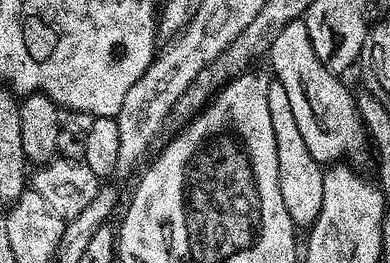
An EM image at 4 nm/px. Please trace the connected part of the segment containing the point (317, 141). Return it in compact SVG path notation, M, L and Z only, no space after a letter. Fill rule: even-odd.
M305 18L284 25L284 29L276 33L276 41L270 43L269 59L269 70L273 78L284 85L292 104L292 114L296 116L296 126L300 128L304 145L308 145L308 153L312 153L314 160L323 165L334 165L349 160L346 159L349 155L360 154L362 146L367 146L368 136L357 111L355 96L338 80L341 78L316 57Z

